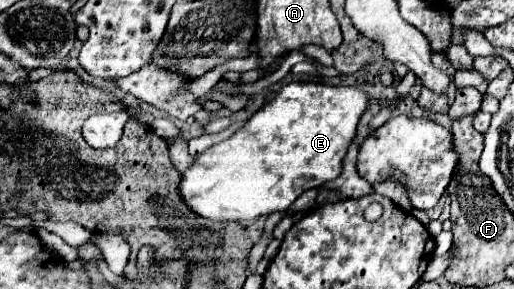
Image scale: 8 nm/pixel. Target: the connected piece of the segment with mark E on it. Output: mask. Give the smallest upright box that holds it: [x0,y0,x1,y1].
[179,81,369,221]

